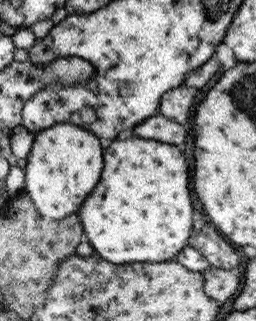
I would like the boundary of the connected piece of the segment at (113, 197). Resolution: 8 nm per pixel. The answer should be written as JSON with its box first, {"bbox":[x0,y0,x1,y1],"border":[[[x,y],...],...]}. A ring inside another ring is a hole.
{"bbox":[80,137,192,263],"border":[[[128,137],[114,141],[104,149],[104,169],[96,189],[84,199],[80,207],[80,223],[92,245],[92,249],[110,263],[132,261],[168,261],[180,253],[192,233],[192,199],[190,199],[190,175],[186,159],[180,151],[168,143],[146,141],[140,137]]]}

